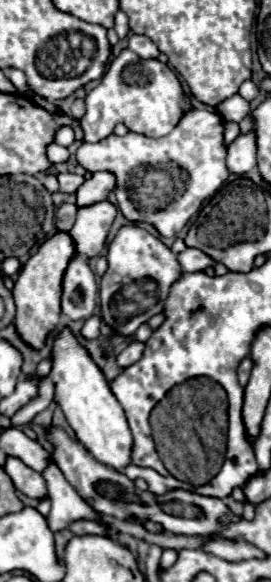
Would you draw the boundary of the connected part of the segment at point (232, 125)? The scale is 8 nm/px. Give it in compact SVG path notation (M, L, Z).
M226 122L224 124L224 146L230 146L230 142L234 142L240 136L240 128L236 122Z

